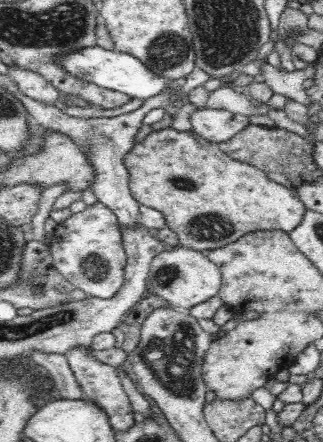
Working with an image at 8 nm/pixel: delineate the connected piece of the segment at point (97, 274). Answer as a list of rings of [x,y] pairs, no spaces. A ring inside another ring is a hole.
[[[97,201],[88,205],[84,211],[74,213],[65,221],[57,224],[52,234],[49,251],[57,271],[82,291],[91,297],[111,299],[121,291],[120,287],[124,278],[127,263],[123,238],[121,238],[121,225],[114,211]]]

